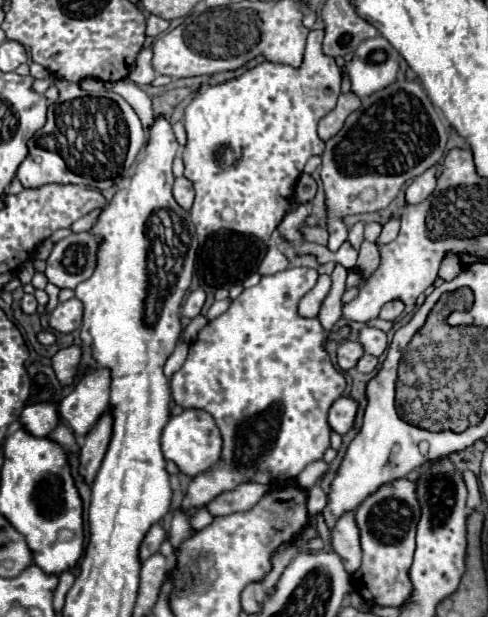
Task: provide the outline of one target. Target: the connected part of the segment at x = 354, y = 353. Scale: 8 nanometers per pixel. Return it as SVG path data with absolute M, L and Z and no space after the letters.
M346 340L338 346L338 366L342 370L350 370L356 366L358 358L364 354L362 346L358 342L352 342L352 340Z

